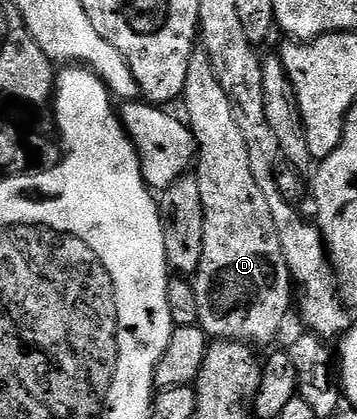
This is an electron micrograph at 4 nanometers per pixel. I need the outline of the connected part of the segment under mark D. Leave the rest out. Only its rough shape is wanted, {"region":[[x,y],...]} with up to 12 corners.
{"region":[[206,48],[180,98],[204,205],[207,338],[266,345],[290,268]]}

